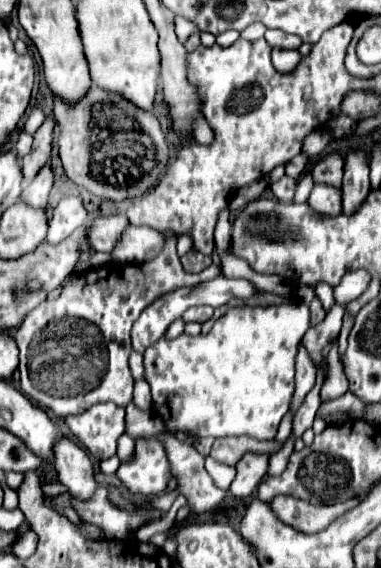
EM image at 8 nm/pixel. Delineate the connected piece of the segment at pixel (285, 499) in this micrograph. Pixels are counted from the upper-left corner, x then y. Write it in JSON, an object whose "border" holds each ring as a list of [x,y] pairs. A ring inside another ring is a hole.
{"border":[[[276,496],[270,502],[270,510],[276,514],[280,522],[286,522],[294,530],[300,530],[302,534],[314,534],[322,532],[336,516],[344,514],[358,502],[360,502],[358,498],[352,498],[332,506],[314,506],[294,496]]]}

